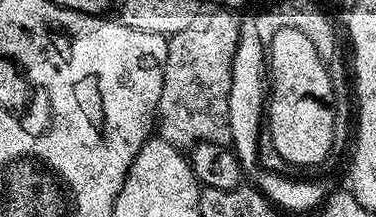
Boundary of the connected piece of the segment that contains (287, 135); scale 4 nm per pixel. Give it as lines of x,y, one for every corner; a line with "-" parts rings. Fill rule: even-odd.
284,27
284,31
276,31
272,39
268,42
268,129
270,125
270,142
269,144
275,151
285,159
287,166
294,165
318,165
330,153
330,148
334,145
334,109
330,106
330,96
334,93
334,85
330,82
330,73
327,62
320,59
316,47
312,47
312,39
304,35
302,31
296,31
292,27

